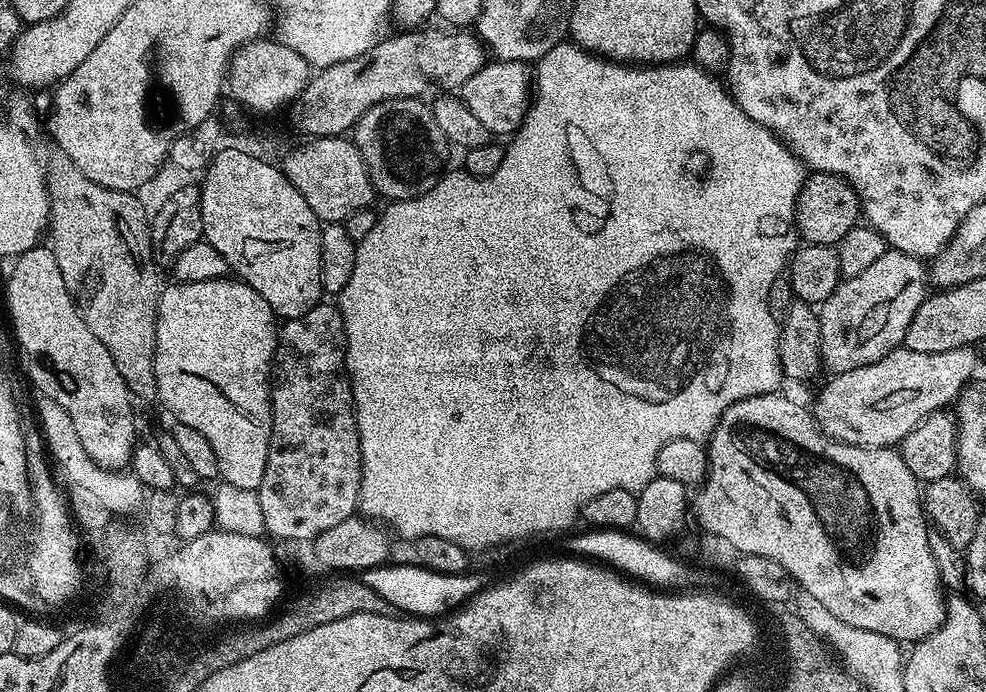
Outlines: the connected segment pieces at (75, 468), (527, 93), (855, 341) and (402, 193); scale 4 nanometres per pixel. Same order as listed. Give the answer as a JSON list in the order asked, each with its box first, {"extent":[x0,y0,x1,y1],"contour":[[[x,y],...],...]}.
[{"extent":[34,396,142,513],"contour":[[[40,396],[34,404],[38,413],[38,423],[44,433],[47,451],[51,459],[60,463],[60,468],[69,476],[69,481],[78,486],[90,488],[91,493],[96,494],[102,506],[108,508],[109,513],[132,512],[142,504],[142,486],[136,477],[124,470],[109,470],[100,468],[91,460],[86,450],[82,448],[82,442],[78,442],[78,434],[74,430],[74,422],[70,422],[70,414],[58,406],[48,396]]]},{"extent":[458,59,534,138],"contour":[[[489,59],[478,70],[478,74],[473,74],[466,78],[466,82],[458,90],[459,99],[464,101],[464,105],[486,126],[489,134],[496,132],[505,138],[511,137],[516,129],[524,121],[530,107],[530,101],[534,96],[534,72],[525,61],[522,60],[498,60]]]},{"extent":[819,248,930,374],"contour":[[[888,248],[870,266],[870,270],[862,270],[860,276],[849,276],[841,279],[840,284],[826,298],[826,302],[819,305],[820,317],[820,358],[825,369],[835,374],[854,370],[866,366],[870,362],[878,362],[883,356],[888,356],[896,348],[901,347],[904,335],[910,326],[910,318],[922,306],[925,296],[930,292],[930,272],[925,261],[919,256],[911,256],[900,252],[897,248]]]},{"extent":[354,98,450,202],"contour":[[[394,98],[378,102],[378,106],[372,106],[358,118],[354,129],[354,143],[362,154],[362,158],[368,167],[368,173],[372,176],[372,186],[377,193],[385,196],[385,201],[395,202],[398,200],[409,200],[415,196],[426,194],[444,175],[448,160],[450,145],[446,134],[438,127],[436,116],[431,107],[423,99],[417,98]]]}]

